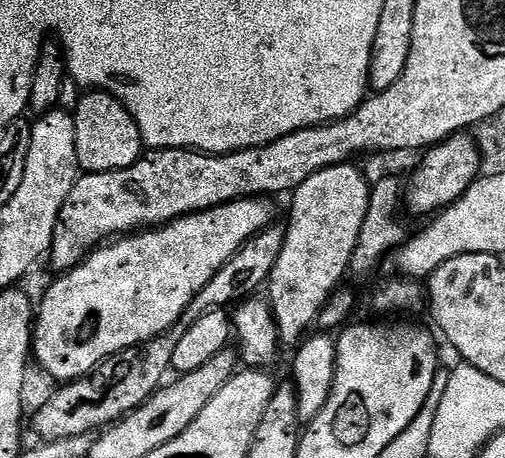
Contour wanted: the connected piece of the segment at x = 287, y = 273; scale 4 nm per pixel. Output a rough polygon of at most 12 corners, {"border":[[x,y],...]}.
{"border":[[326,167],[291,194],[266,282],[296,347],[349,272],[370,181]]}

